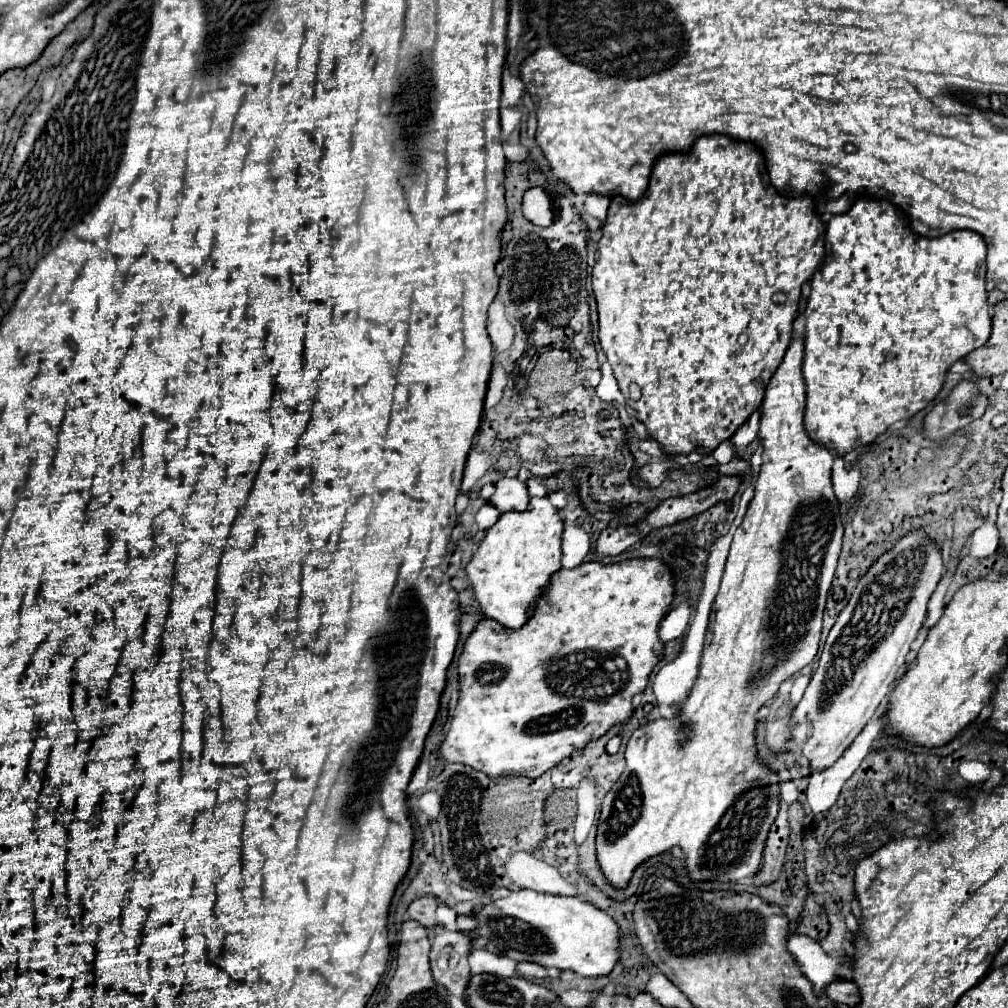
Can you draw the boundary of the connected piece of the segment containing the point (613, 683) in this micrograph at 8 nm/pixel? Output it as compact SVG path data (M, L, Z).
M633 558L633 560L623 560L619 564L601 564L601 562L585 562L577 568L565 570L561 568L559 572L553 574L551 586L547 586L543 596L537 602L535 614L531 620L519 628L519 630L509 630L501 626L499 622L493 620L481 620L475 628L475 632L467 638L465 650L459 660L459 682L461 682L461 692L459 692L459 704L455 708L455 714L447 726L447 738L441 744L439 758L445 762L461 762L467 766L473 766L475 770L485 772L489 778L497 776L527 776L527 778L539 778L553 766L557 766L563 758L571 756L571 752L585 748L587 742L597 740L609 732L615 724L625 724L633 716L633 696L643 692L649 684L649 674L653 672L655 664L661 660L661 654L665 644L659 638L659 622L667 614L671 602L673 602L673 592L675 592L675 580L671 576L671 568L657 560L657 558Z

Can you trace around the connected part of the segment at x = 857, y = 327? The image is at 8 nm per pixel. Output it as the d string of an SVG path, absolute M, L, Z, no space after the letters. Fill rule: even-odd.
M857 198L849 212L833 216L827 222L825 232L825 258L821 268L811 278L811 296L805 308L805 360L803 360L803 376L807 382L807 410L805 410L805 430L809 438L827 448L835 448L837 456L845 456L861 446L873 444L891 424L901 418L911 418L921 412L941 390L945 382L947 370L969 352L979 348L989 340L991 334L991 310L987 304L987 290L985 290L985 254L987 246L985 240L971 230L953 230L949 236L939 240L927 240L917 236L903 212L899 212L891 202L885 200L871 200L871 198Z

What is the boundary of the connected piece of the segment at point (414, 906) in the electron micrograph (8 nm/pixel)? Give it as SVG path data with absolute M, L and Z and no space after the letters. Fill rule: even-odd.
M423 896L423 898L415 900L415 902L411 902L411 906L407 910L407 916L431 930L431 928L437 926L435 910L437 910L437 898L435 896Z

